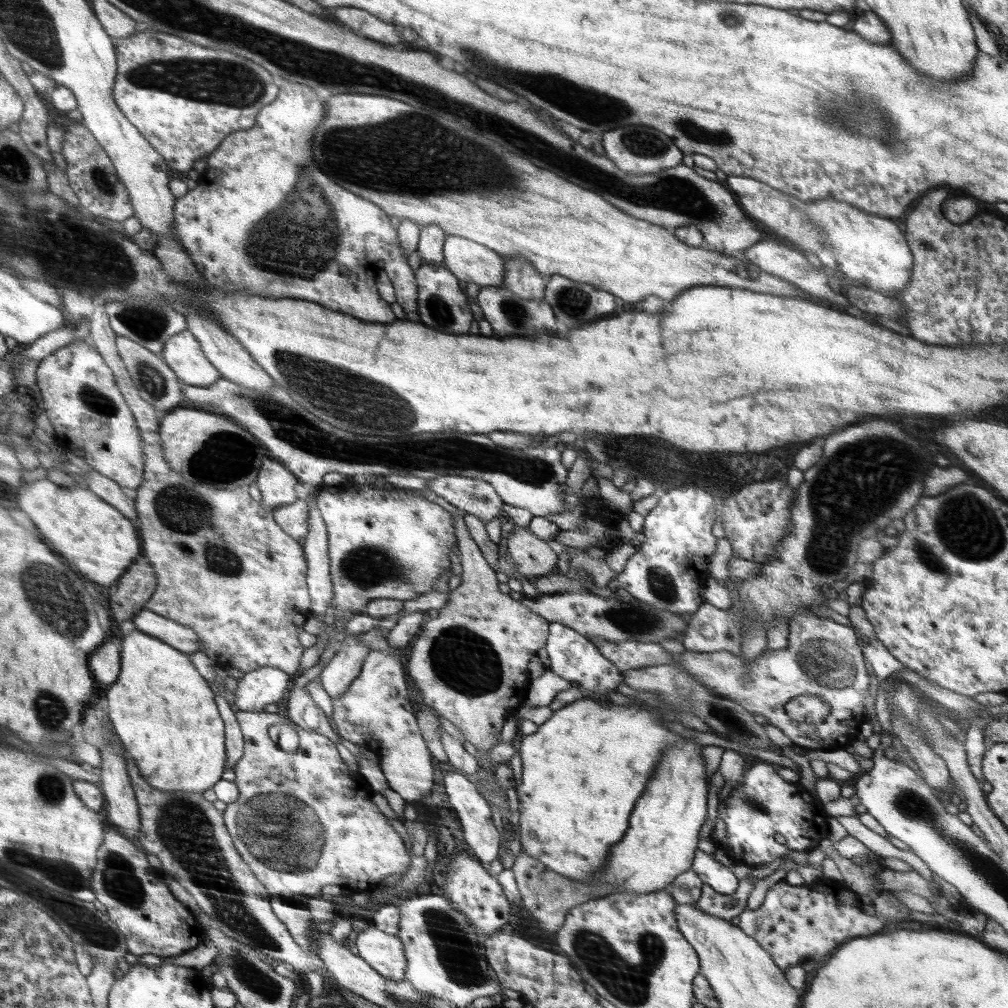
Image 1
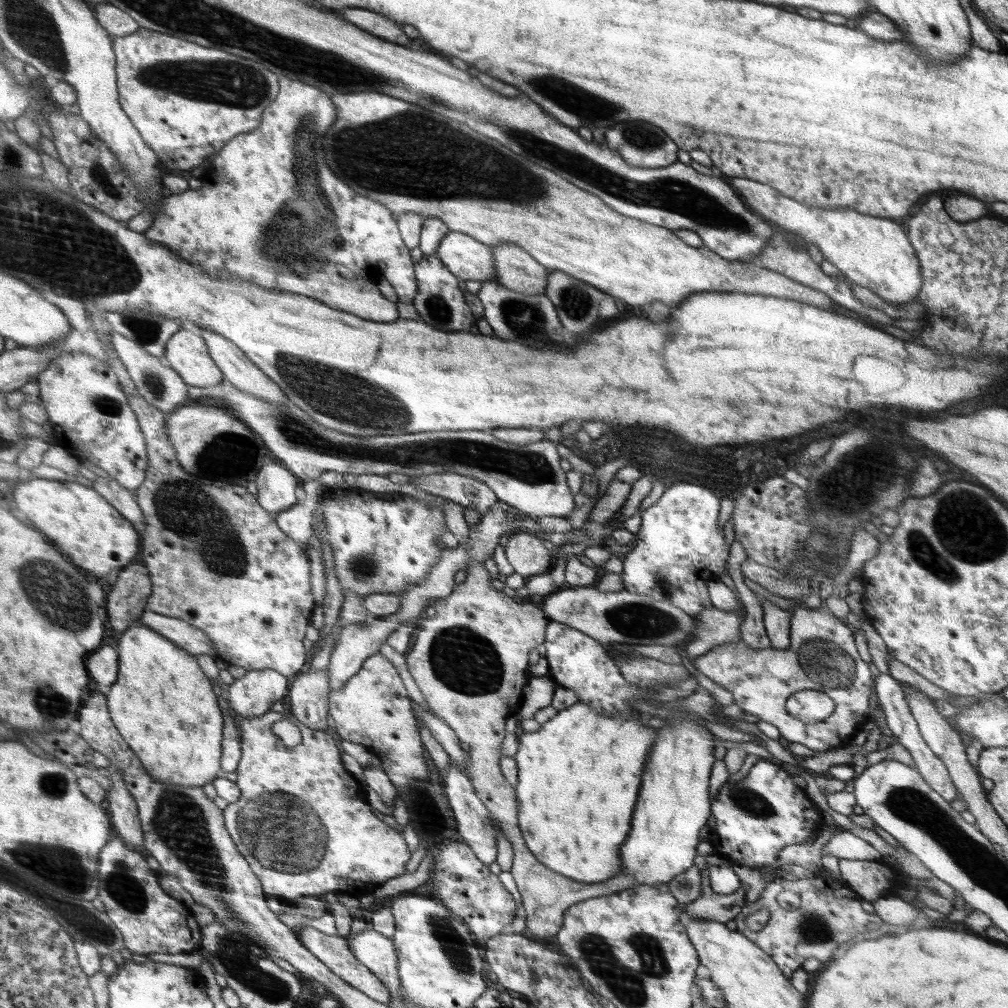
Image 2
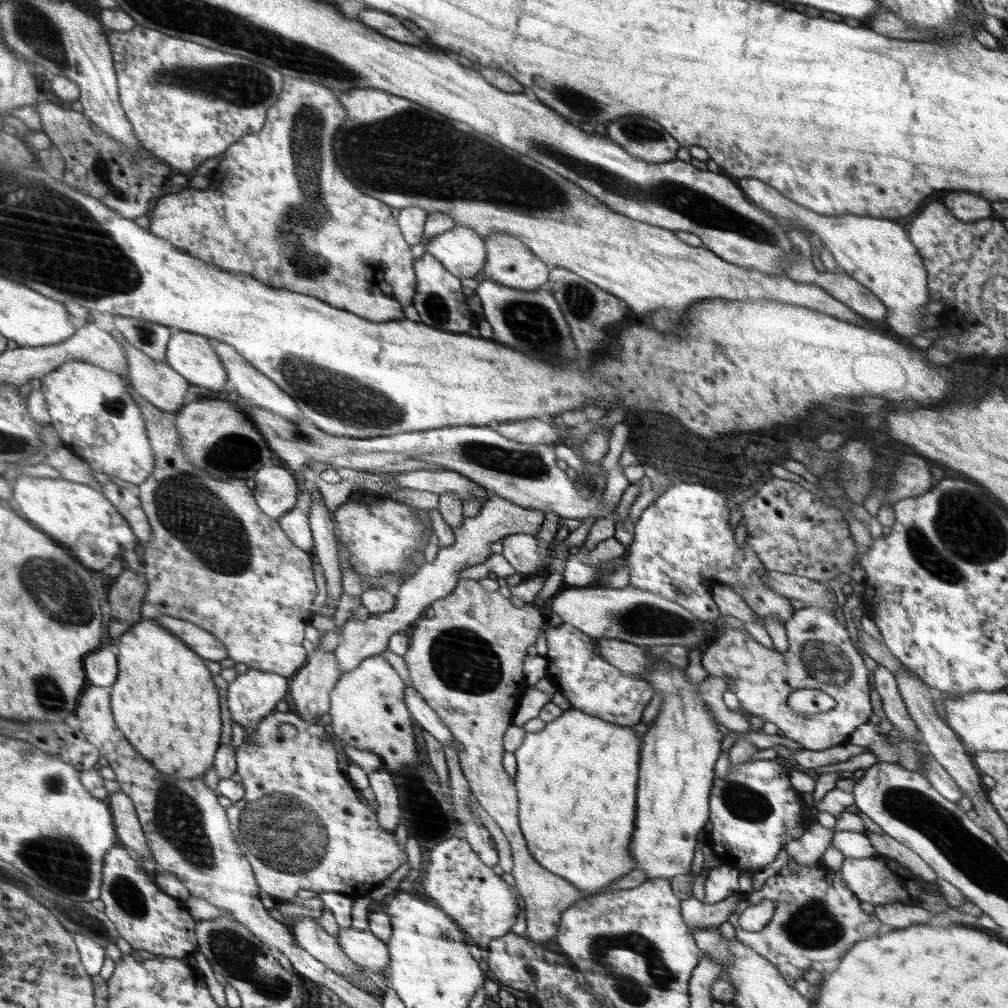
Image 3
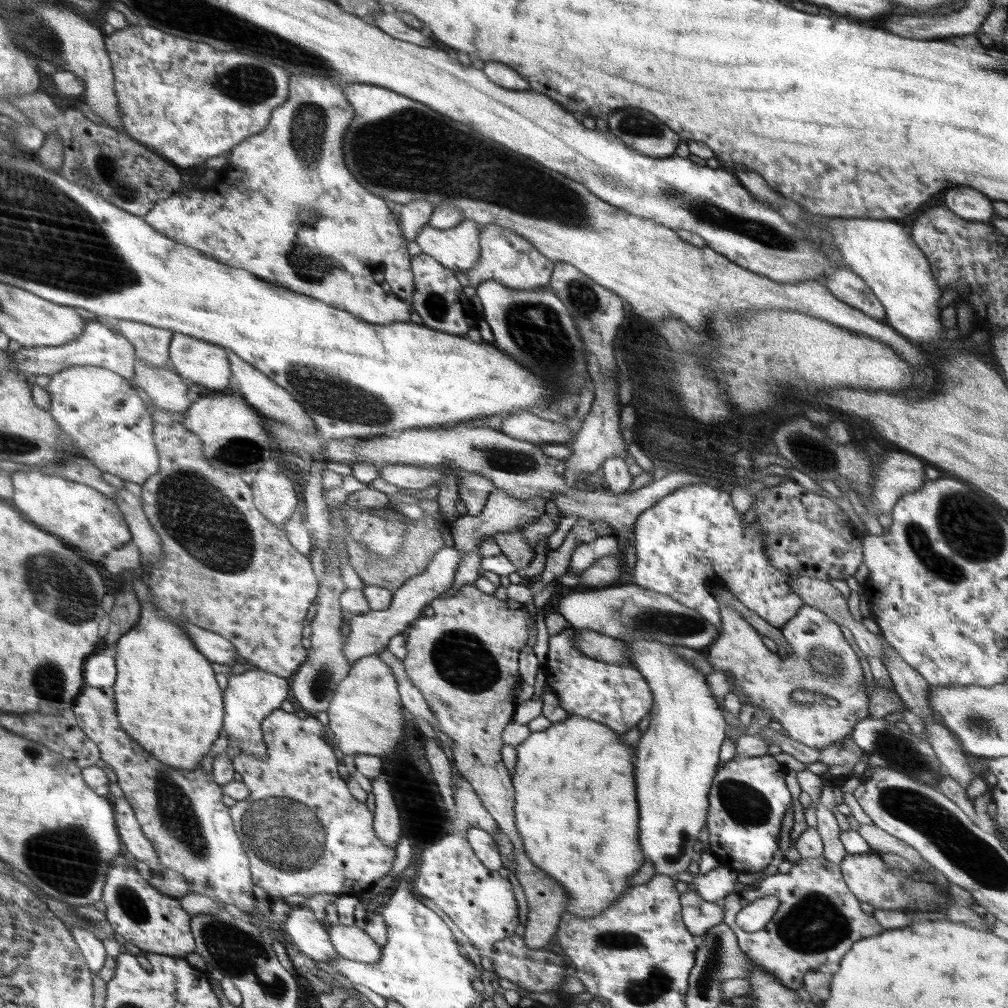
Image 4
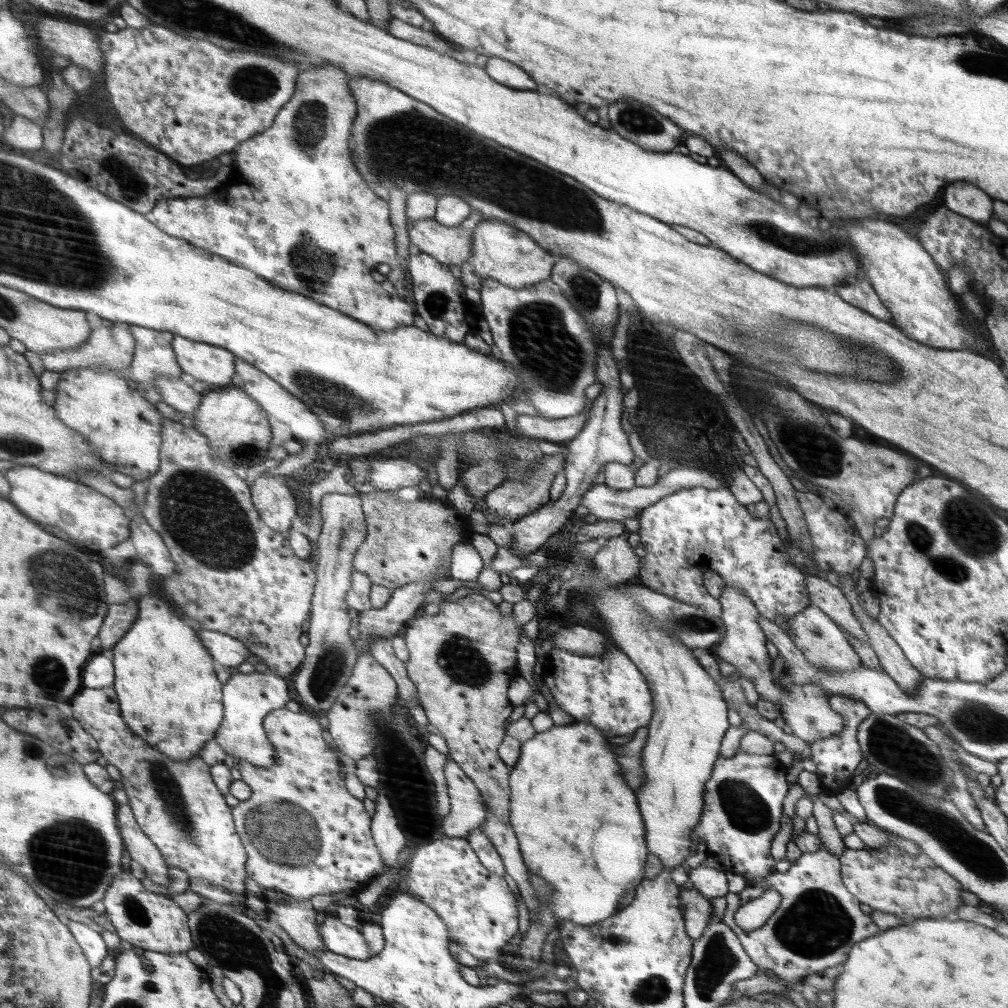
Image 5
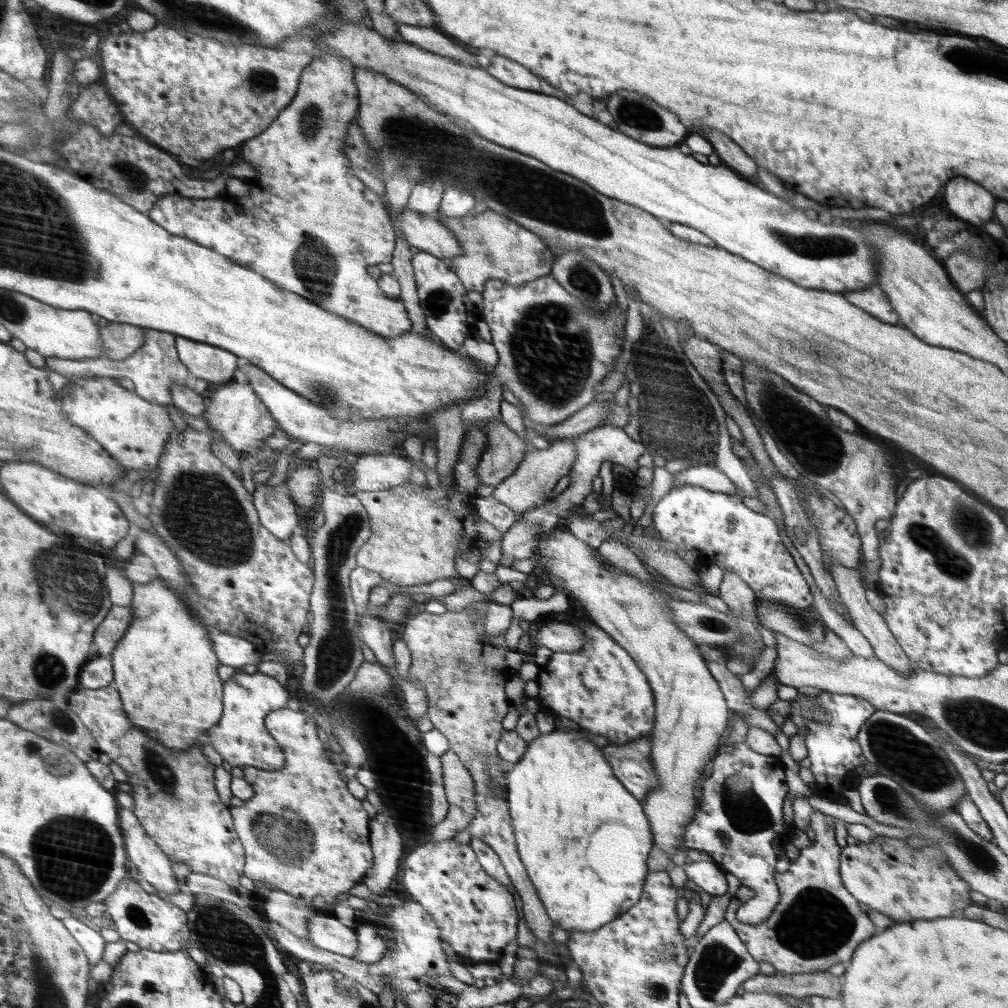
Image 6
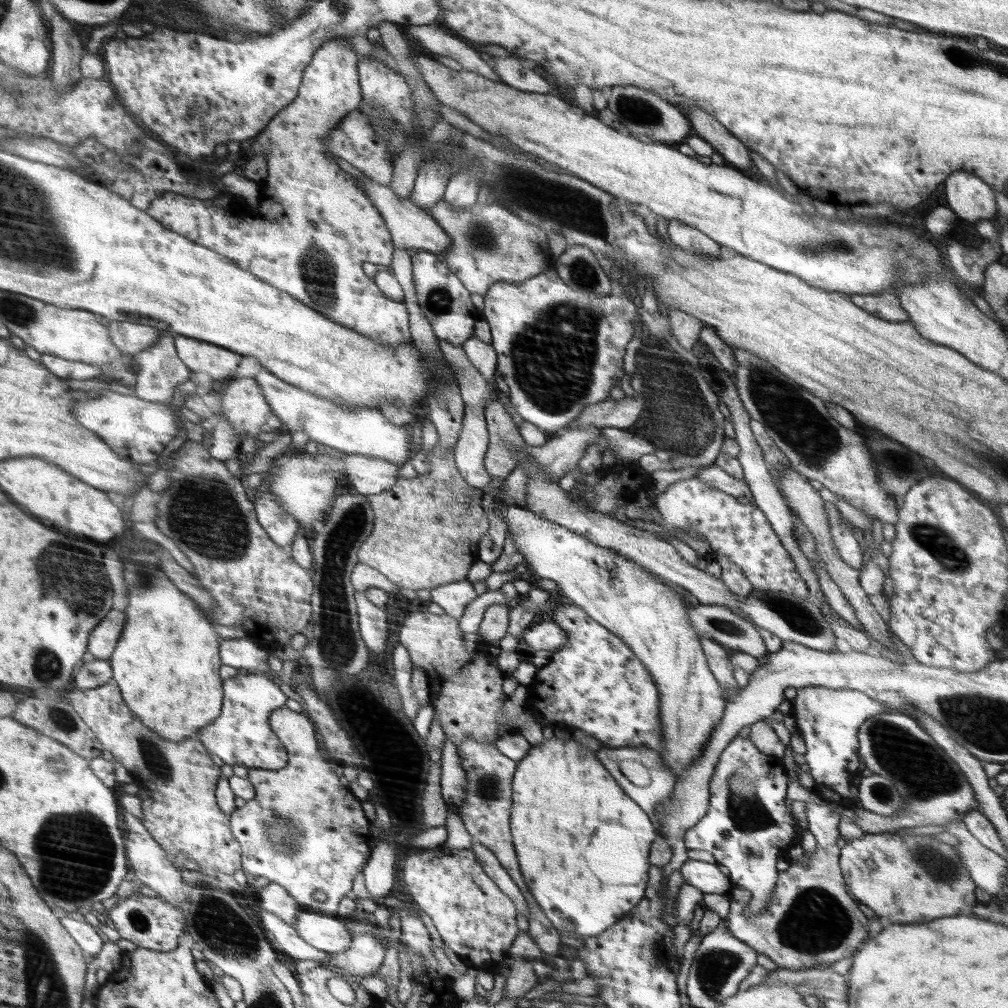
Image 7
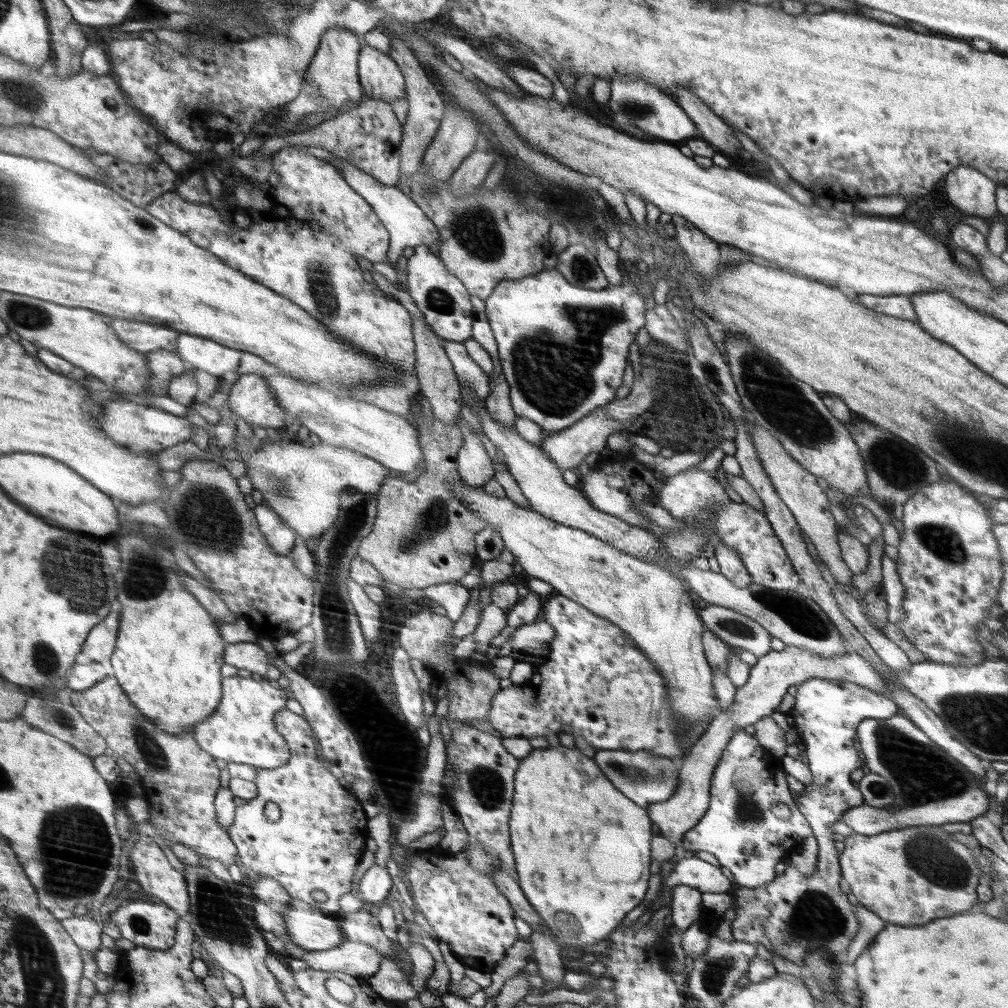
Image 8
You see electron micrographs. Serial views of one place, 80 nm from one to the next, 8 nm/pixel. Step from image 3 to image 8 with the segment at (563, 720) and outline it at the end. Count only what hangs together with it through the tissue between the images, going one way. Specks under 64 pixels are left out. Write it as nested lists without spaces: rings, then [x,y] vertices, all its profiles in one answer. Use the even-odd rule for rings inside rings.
[[[561,745],[561,746],[558,746],[558,748],[550,748],[550,747],[549,747],[549,748],[546,748],[546,750],[538,750],[538,749],[534,749],[534,750],[533,750],[533,752],[532,752],[532,754],[530,754],[530,755],[529,755],[529,756],[526,756],[526,758],[524,758],[524,759],[522,759],[522,760],[521,760],[521,765],[520,765],[520,767],[519,767],[519,768],[518,768],[518,769],[517,769],[517,772],[516,772],[516,794],[515,794],[515,795],[514,795],[514,796],[513,796],[513,808],[512,808],[512,818],[510,818],[510,819],[509,819],[509,832],[510,832],[510,836],[512,836],[512,847],[513,847],[513,856],[514,856],[514,860],[515,860],[515,867],[516,867],[516,872],[518,872],[518,881],[517,881],[517,883],[518,883],[518,884],[519,884],[519,885],[520,885],[520,888],[521,888],[521,889],[522,889],[522,890],[523,890],[523,891],[524,891],[524,894],[525,894],[525,897],[526,897],[526,898],[527,898],[527,899],[528,899],[528,902],[529,902],[529,903],[530,903],[530,904],[531,904],[531,905],[532,905],[532,906],[533,906],[533,907],[534,907],[534,910],[536,910],[536,912],[537,912],[537,913],[538,913],[538,914],[539,914],[539,915],[540,915],[540,916],[541,916],[541,917],[542,917],[542,918],[543,918],[543,922],[544,922],[544,923],[545,923],[545,925],[546,925],[546,926],[547,926],[547,928],[548,928],[548,929],[549,929],[549,930],[550,930],[550,932],[552,932],[552,934],[554,934],[554,936],[556,936],[556,938],[558,938],[558,939],[559,939],[559,940],[560,940],[560,942],[564,942],[564,943],[568,943],[568,944],[570,944],[570,945],[580,945],[580,944],[592,944],[592,942],[599,942],[599,941],[600,941],[600,940],[602,940],[602,938],[607,938],[607,936],[608,936],[608,935],[609,935],[609,934],[610,934],[610,933],[611,933],[611,932],[612,932],[612,931],[614,931],[614,930],[616,930],[616,928],[618,928],[618,924],[620,924],[620,922],[622,922],[622,918],[624,918],[624,916],[626,916],[626,912],[630,912],[630,910],[634,910],[634,908],[636,908],[636,906],[638,906],[638,904],[640,904],[640,902],[642,902],[642,900],[644,900],[644,896],[646,896],[646,892],[648,892],[648,890],[646,890],[646,888],[648,888],[648,878],[650,878],[650,872],[648,872],[648,866],[650,866],[650,838],[652,838],[652,830],[650,830],[650,820],[648,820],[648,815],[649,815],[649,814],[646,814],[646,811],[647,811],[647,810],[644,810],[644,808],[642,808],[642,807],[641,807],[641,805],[637,805],[637,804],[636,804],[636,803],[635,803],[635,802],[634,802],[634,801],[632,801],[632,800],[628,800],[628,798],[626,798],[626,796],[624,796],[624,793],[622,793],[622,794],[620,794],[620,792],[618,792],[618,790],[616,790],[616,788],[614,788],[614,786],[612,786],[612,784],[610,784],[610,780],[608,780],[608,778],[606,778],[606,776],[604,776],[604,774],[602,774],[602,772],[600,772],[600,768],[598,768],[598,766],[596,766],[596,761],[594,761],[594,760],[590,760],[590,758],[586,758],[586,756],[584,756],[584,754],[582,754],[582,752],[580,752],[580,750],[578,750],[578,749],[577,749],[577,748],[572,748],[572,750],[570,750],[570,748],[566,748],[566,746],[562,746],[562,745]],[[596,820],[598,820],[598,828],[600,828],[600,826],[604,826],[604,824],[620,824],[620,826],[622,826],[622,828],[626,828],[626,830],[630,830],[630,840],[632,840],[632,844],[634,844],[634,846],[638,846],[638,850],[640,850],[640,852],[638,852],[638,854],[640,854],[640,878],[638,878],[638,880],[636,880],[636,882],[632,882],[632,884],[628,884],[628,882],[602,882],[602,880],[600,880],[600,878],[598,878],[598,876],[596,876],[596,874],[594,874],[594,868],[592,868],[592,866],[590,866],[590,864],[588,864],[588,860],[586,860],[586,852],[588,852],[588,848],[590,848],[590,844],[592,844],[592,842],[594,842],[594,840],[596,840],[596,836],[594,836],[594,832],[596,832]]]

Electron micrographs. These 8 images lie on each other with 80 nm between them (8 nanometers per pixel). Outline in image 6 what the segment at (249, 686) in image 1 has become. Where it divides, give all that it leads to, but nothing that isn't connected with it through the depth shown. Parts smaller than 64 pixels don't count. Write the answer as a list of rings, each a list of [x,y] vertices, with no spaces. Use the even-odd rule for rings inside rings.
[[[257,671],[254,674],[235,673],[225,682],[225,714],[203,739],[232,767],[255,767],[278,770],[285,764],[285,750],[274,741],[266,729],[265,720],[270,712],[288,702],[288,692],[278,680]]]

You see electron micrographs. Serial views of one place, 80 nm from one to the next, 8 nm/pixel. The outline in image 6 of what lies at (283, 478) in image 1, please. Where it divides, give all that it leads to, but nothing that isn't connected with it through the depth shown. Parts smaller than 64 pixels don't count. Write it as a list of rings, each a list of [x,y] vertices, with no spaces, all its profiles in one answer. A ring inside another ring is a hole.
[[[255,483],[254,504],[261,525],[279,539],[288,541],[299,523],[295,504],[285,490],[280,486]]]

